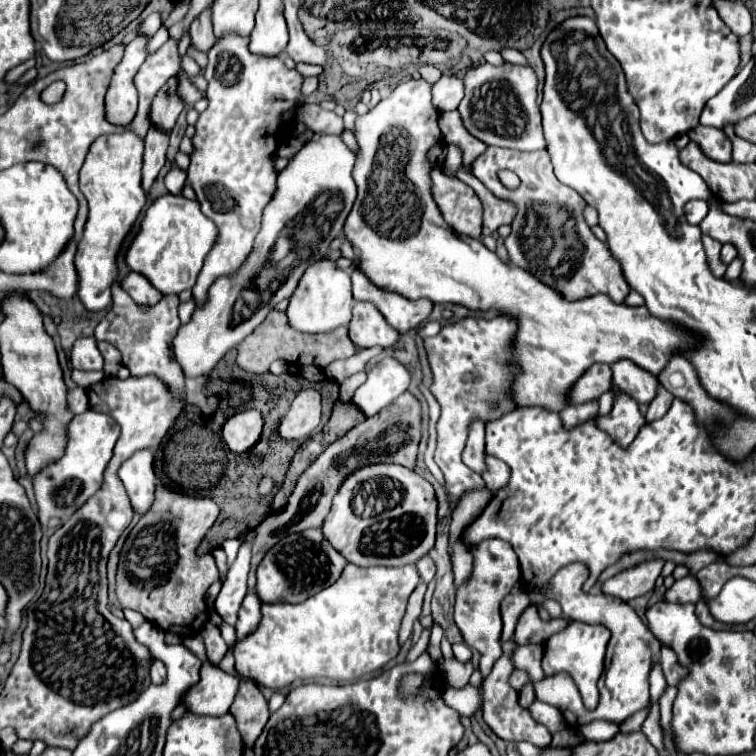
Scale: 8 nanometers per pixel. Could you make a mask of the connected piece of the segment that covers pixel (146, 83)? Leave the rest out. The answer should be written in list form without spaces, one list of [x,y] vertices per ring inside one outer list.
[[[169,38],[157,52],[149,54],[147,60],[141,64],[139,72],[135,74],[135,88],[139,94],[139,108],[133,122],[127,126],[139,136],[145,136],[149,130],[149,110],[155,94],[159,88],[179,72],[179,54],[177,54],[177,40]]]

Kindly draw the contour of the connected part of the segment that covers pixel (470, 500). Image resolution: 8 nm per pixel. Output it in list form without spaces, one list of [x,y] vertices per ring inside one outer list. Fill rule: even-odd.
[[[481,488],[481,490],[475,490],[475,492],[469,492],[465,494],[455,512],[453,512],[453,520],[451,520],[451,546],[455,544],[455,540],[461,536],[465,524],[475,516],[475,512],[479,512],[487,502],[491,500],[491,492],[487,488]]]

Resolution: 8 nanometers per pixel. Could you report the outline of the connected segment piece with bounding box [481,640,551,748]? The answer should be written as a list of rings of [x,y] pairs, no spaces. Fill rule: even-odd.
[[[507,640],[501,644],[503,648],[503,656],[495,662],[491,674],[483,680],[481,684],[481,692],[483,692],[483,720],[487,722],[487,726],[505,742],[531,742],[537,748],[545,748],[551,744],[551,734],[543,724],[537,724],[531,714],[519,706],[515,690],[509,686],[509,676],[513,672],[513,662],[511,662],[511,654],[517,648],[517,644],[513,640]]]

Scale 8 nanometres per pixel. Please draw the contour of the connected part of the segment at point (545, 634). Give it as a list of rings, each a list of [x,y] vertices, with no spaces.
[[[529,604],[517,622],[513,638],[517,644],[543,644],[551,634],[563,630],[567,624],[569,622],[563,618],[543,622],[539,618],[539,608],[535,604]]]

